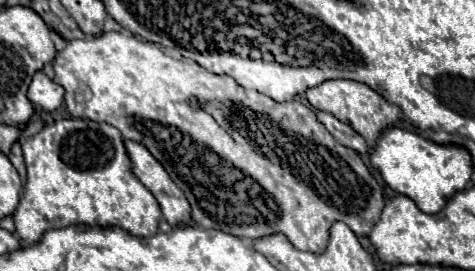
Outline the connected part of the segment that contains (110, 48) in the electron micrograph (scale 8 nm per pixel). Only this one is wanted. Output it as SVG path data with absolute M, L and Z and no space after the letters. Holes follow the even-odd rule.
M102 32L100 36L94 36L94 38L66 40L66 48L54 56L52 66L54 66L54 82L60 84L66 90L64 102L66 102L68 112L72 116L80 116L80 118L86 116L94 122L106 122L106 124L118 128L126 140L134 140L138 144L144 144L150 150L150 154L166 168L166 172L176 182L176 186L186 194L186 198L192 206L192 220L202 228L216 228L216 230L228 232L232 236L252 238L252 240L260 238L260 236L274 234L274 232L282 232L282 234L288 236L288 240L298 250L324 252L326 242L328 242L328 230L336 220L348 224L354 230L354 234L362 234L362 236L368 236L372 226L376 224L376 220L380 220L380 212L384 208L382 188L378 186L374 176L368 172L362 158L356 152L352 152L350 148L344 148L342 144L338 144L332 138L332 134L316 120L314 110L300 104L300 102L282 102L282 104L274 102L272 98L256 92L256 90L242 88L230 76L216 76L216 74L204 70L194 60L174 60L174 58L166 56L162 50L158 50L154 44L140 42L134 36L130 36L128 32ZM250 122L260 122L258 126L262 126L260 128L262 142L250 138Z

